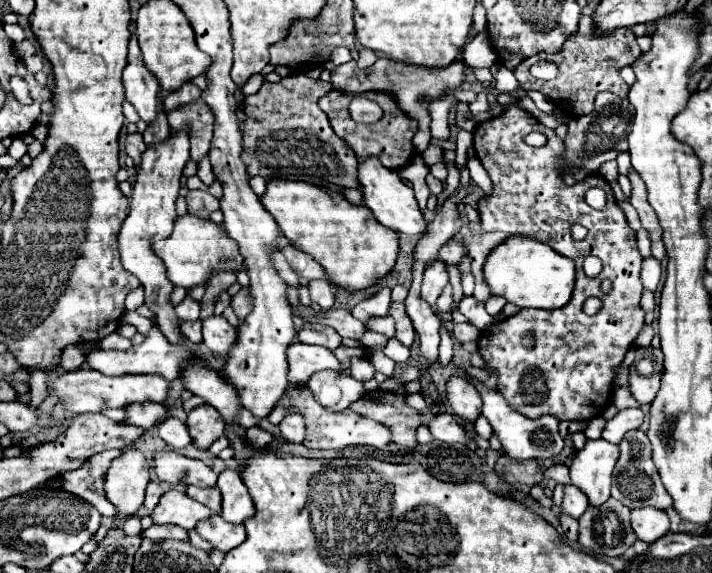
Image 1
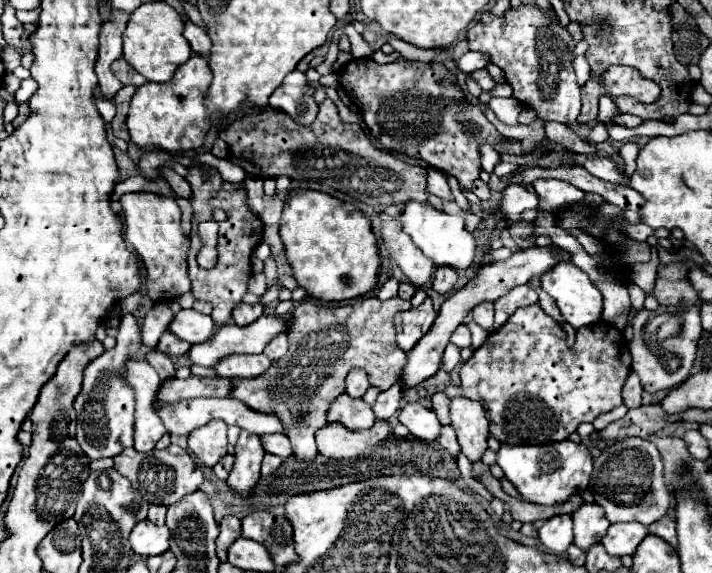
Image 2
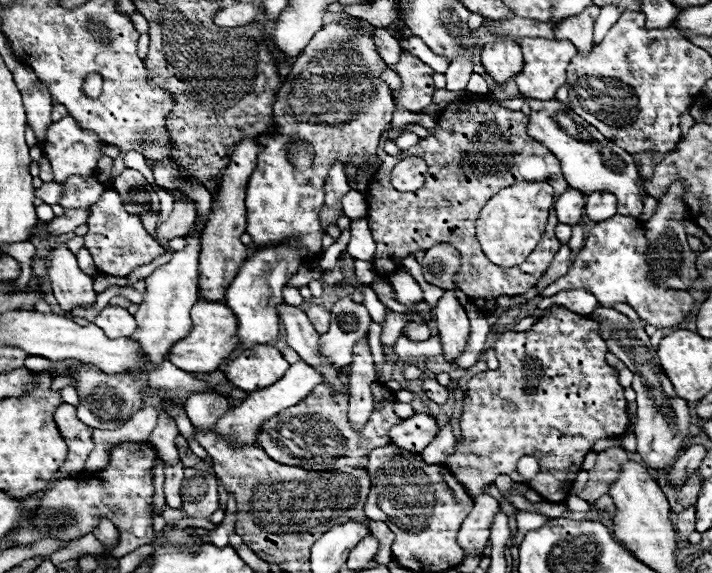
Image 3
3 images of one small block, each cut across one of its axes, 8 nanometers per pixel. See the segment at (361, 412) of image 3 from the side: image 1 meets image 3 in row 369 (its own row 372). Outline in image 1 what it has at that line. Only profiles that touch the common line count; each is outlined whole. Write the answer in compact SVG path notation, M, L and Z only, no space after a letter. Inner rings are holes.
M352 358L352 364L350 364L350 376L364 382L364 380L370 380L374 376L374 366L370 364L368 358Z

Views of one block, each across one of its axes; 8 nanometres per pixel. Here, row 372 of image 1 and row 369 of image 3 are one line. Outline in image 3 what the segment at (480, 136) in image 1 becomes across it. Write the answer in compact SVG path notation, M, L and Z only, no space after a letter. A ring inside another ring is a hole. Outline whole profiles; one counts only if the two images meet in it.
M552 306L552 312L544 314L526 332L508 330L498 334L494 350L500 368L486 370L470 378L460 418L462 440L456 444L452 456L448 456L446 468L454 472L456 480L472 498L476 498L488 484L492 484L498 474L508 474L514 482L528 484L528 488L536 490L542 498L550 502L562 502L570 494L584 456L592 450L594 442L602 438L616 438L624 434L630 424L626 414L624 388L618 384L618 370L608 366L604 360L608 348L598 334L596 322L562 306ZM522 456L536 456L538 460L540 470L532 480L524 480L516 472L516 464Z

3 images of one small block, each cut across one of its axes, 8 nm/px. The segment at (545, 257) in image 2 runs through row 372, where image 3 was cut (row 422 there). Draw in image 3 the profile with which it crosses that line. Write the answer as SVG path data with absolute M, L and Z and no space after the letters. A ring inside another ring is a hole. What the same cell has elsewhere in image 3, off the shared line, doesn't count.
M414 414L402 420L400 424L392 426L388 436L394 446L408 452L420 452L424 450L424 446L428 446L428 442L432 442L436 432L438 432L438 426L434 418L430 418L428 414Z

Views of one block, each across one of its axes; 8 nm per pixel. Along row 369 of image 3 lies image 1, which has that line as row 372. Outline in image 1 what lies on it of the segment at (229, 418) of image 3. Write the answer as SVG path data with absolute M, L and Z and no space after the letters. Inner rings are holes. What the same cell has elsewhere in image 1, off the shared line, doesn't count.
M294 342L292 348L288 348L288 378L296 386L304 386L308 382L308 376L318 370L340 370L340 362L332 354L332 350L324 346Z

